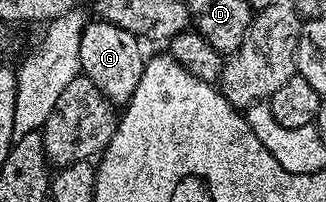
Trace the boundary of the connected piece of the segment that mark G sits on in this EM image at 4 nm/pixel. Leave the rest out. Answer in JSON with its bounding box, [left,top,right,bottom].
[81,21,145,105]

